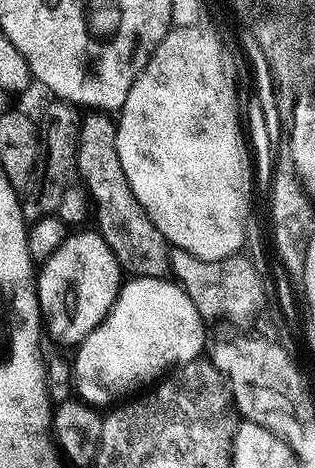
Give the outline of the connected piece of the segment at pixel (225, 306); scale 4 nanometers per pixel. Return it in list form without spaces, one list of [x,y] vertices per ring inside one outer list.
[[[170,249],[169,266],[172,277],[187,292],[199,316],[206,323],[230,322],[233,326],[245,326],[260,316],[261,309],[265,306],[265,286],[261,283],[261,274],[257,271],[256,264],[249,258],[241,257],[220,258],[212,262],[199,256],[191,256],[191,252]]]

